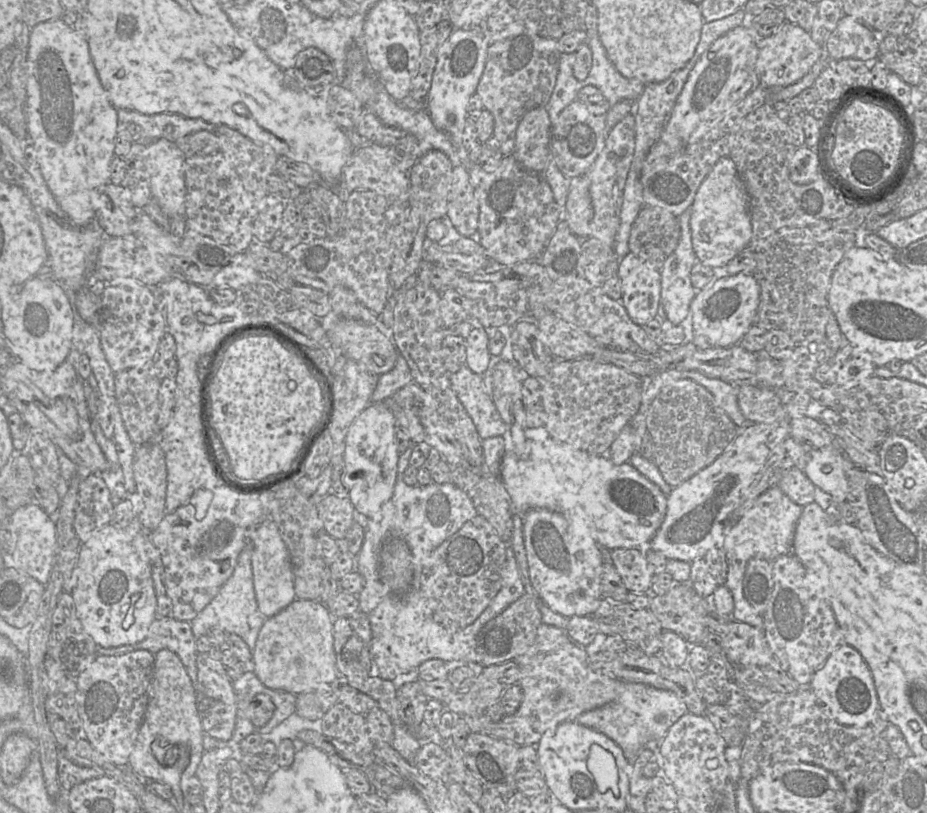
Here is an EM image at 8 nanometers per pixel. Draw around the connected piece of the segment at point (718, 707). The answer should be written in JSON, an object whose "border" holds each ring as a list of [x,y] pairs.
{"border":[[[722,703],[707,705],[704,712],[729,748],[741,748],[747,734],[747,721],[730,712]]]}

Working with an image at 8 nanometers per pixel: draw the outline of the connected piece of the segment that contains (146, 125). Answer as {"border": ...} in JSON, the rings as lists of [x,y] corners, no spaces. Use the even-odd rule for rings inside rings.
{"border":[[[118,109],[118,120],[120,123],[133,122],[140,125],[147,144],[161,138],[176,142],[201,130],[214,132],[217,127],[198,118],[186,118],[173,113],[144,115],[128,109]]]}

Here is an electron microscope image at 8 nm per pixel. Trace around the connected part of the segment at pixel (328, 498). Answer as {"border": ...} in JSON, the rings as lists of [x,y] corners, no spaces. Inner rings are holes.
{"border":[[[329,492],[318,504],[317,510],[323,522],[324,531],[343,543],[355,522],[355,508],[348,497],[339,497]]]}

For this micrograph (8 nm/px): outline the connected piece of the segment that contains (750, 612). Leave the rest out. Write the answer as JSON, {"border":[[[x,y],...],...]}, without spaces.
{"border":[[[778,485],[772,486],[754,501],[746,501],[743,504],[743,515],[726,535],[722,545],[728,564],[725,585],[734,599],[734,609],[731,615],[733,620],[764,630],[763,615],[758,614],[744,596],[743,580],[746,567],[753,558],[773,562],[782,555],[792,553],[795,528],[802,509],[803,507],[794,503]]]}

